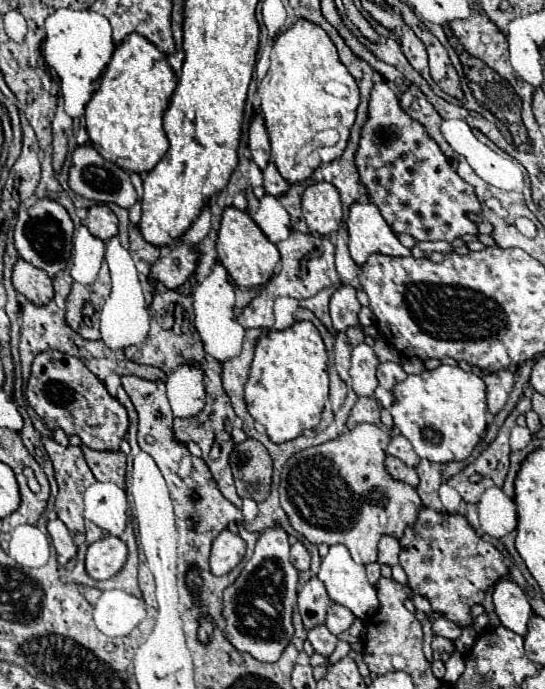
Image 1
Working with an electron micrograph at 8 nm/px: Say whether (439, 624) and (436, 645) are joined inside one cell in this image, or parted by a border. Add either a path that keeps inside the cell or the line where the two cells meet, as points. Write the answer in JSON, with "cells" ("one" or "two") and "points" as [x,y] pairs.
{"cells":"two","points":[[434,636],[445,637],[445,639],[449,639],[449,641],[453,642]]}

